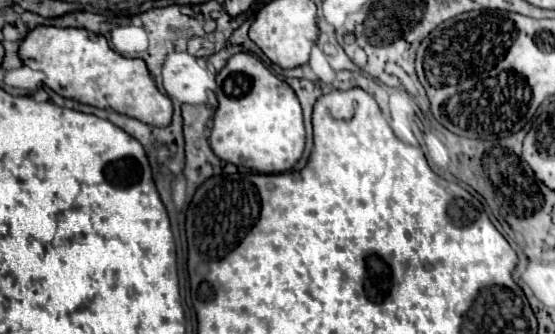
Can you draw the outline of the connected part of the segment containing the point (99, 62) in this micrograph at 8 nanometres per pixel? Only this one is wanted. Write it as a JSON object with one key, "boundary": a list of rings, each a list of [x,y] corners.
{"boundary":[[[34,27],[22,41],[18,55],[24,65],[42,71],[44,83],[66,99],[76,99],[98,109],[112,109],[154,127],[166,127],[172,119],[172,103],[156,89],[144,61],[126,59],[112,51],[104,35],[74,27]]]}

